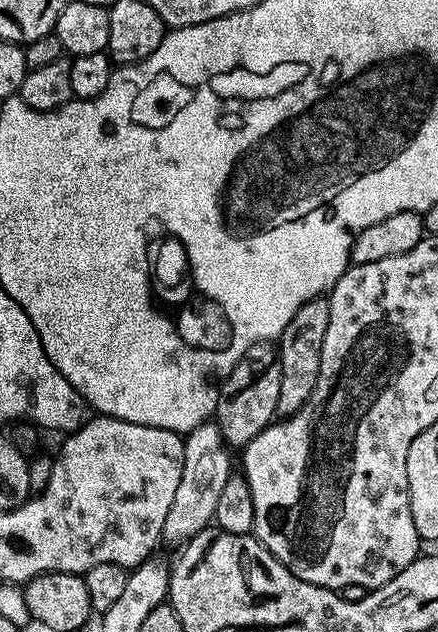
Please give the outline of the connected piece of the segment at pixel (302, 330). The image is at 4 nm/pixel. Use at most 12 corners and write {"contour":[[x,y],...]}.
{"contour":[[329,302],[303,304],[279,337],[276,415],[309,400],[321,368]]}

